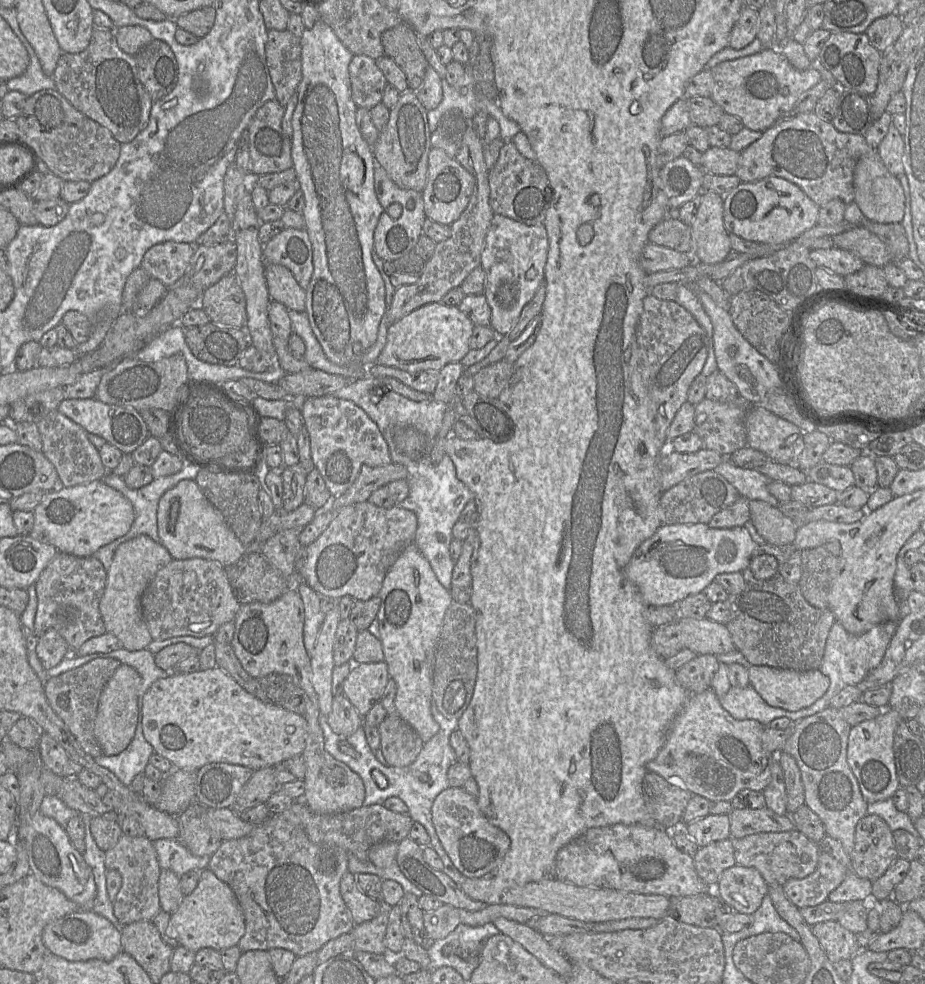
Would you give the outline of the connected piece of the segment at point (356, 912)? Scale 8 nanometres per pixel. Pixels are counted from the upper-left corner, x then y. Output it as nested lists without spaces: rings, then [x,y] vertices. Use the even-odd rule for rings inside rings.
[[[349,871],[341,878],[340,893],[355,925],[372,920],[381,909],[381,901],[365,895],[357,886],[354,874]]]

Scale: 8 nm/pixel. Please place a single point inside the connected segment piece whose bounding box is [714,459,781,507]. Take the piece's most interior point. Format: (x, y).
(750, 483)

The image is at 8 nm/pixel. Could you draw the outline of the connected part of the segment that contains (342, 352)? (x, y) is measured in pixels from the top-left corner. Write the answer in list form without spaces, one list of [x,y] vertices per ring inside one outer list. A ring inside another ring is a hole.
[[[319,19],[311,29],[305,29],[300,37],[300,45],[302,53],[302,79],[297,87],[298,102],[292,117],[291,155],[293,168],[296,172],[296,183],[298,188],[302,190],[305,198],[305,206],[301,213],[305,220],[305,229],[312,244],[313,252],[313,274],[306,288],[305,312],[315,337],[320,343],[324,354],[331,362],[339,366],[359,365],[361,363],[361,356],[375,343],[380,322],[387,310],[384,281],[372,259],[374,231],[382,214],[382,206],[374,189],[375,158],[372,148],[364,140],[356,124],[355,114],[358,107],[351,97],[351,84],[348,71],[348,66],[354,55],[343,45],[331,27],[322,19]]]

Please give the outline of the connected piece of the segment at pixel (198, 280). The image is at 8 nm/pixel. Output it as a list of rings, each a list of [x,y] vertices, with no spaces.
[[[233,240],[211,245],[195,246],[194,254],[184,275],[174,286],[193,286],[200,289],[201,295],[205,289],[218,282],[223,276],[234,271],[237,260],[236,245]]]

